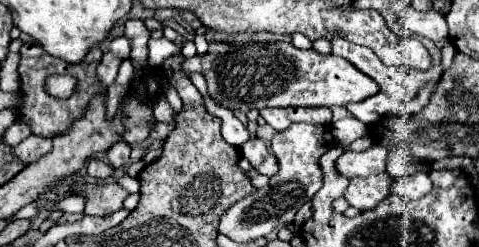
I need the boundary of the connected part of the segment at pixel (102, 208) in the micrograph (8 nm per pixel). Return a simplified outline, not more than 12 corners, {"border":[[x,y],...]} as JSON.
{"border":[[77,182],[85,214],[121,210],[127,192],[113,184]]}

